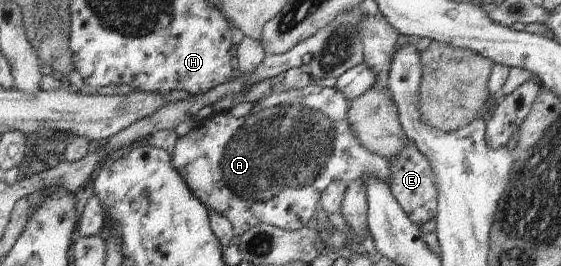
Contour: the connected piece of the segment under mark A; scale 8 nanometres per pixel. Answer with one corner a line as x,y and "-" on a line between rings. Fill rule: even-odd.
310,83
306,87
291,89
279,94
270,93
265,98
258,100
252,106
252,111
244,117
237,118
232,114
220,113
206,117
200,125
192,128
186,135
180,136
173,147
172,165
176,171
184,178
186,185
193,191
193,194
207,207
208,211
220,212
231,223
234,235
242,235
251,227
258,224
270,224
277,228
292,231
306,227
306,224
312,217
315,217
319,205
320,195
323,191
335,181
343,181
347,184
353,179
362,179
364,176
376,176
378,179
384,180
389,187
391,186
391,170
389,169
389,161
381,155
372,153
362,147
362,144
356,139
351,127
347,122
349,100
344,97
335,87
324,88
316,83

